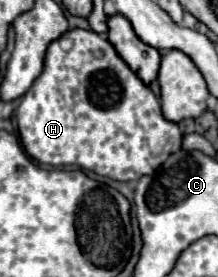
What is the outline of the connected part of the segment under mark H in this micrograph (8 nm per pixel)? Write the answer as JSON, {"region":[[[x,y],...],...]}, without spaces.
{"region":[[[72,29],[68,35],[74,41],[72,49],[64,51],[60,41],[48,45],[44,69],[16,109],[18,133],[26,153],[46,165],[78,165],[114,181],[138,181],[142,175],[152,175],[172,153],[180,151],[182,131],[164,119],[156,95],[122,61],[108,39],[84,29]]]}

